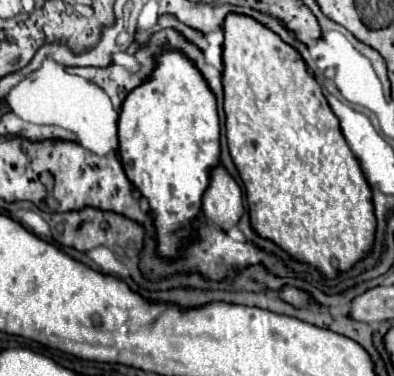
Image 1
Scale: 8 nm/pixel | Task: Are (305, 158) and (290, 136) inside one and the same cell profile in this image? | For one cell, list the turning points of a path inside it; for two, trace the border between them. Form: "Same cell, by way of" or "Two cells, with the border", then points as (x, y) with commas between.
Same cell, by way of (304, 158), (302, 151)

